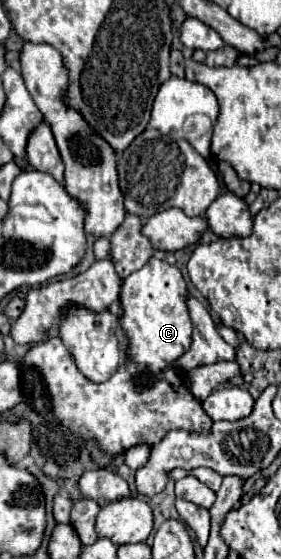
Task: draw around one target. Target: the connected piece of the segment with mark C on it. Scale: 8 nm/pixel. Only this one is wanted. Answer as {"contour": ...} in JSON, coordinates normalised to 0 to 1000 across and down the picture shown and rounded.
{"contour":[[[534,460],[534,467],[498,485],[463,488],[434,503],[427,531],[441,531],[441,560],[420,567],[420,574],[456,606],[448,649],[420,657],[420,664],[377,685],[320,685],[320,678],[306,678],[278,664],[263,639],[242,631],[242,624],[206,603],[178,603],[107,621],[100,635],[85,635],[85,653],[142,660],[142,667],[157,671],[185,714],[185,739],[206,746],[221,760],[278,775],[292,785],[342,785],[377,814],[441,810],[441,803],[463,803],[477,796],[541,800],[548,792],[569,792],[584,778],[612,767],[655,767],[690,775],[747,771],[762,753],[733,742],[719,721],[690,714],[690,707],[676,703],[676,682],[662,678],[669,667],[633,664],[626,657],[626,646],[676,624],[683,606],[683,578],[662,549],[662,528],[669,513],[633,478],[598,474],[591,467],[569,467],[555,460]]]}

